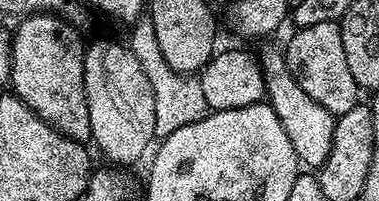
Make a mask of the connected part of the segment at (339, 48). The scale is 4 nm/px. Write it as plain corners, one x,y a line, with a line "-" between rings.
338,22
312,24
293,32
295,34
291,36
290,43
284,46
284,53
286,68
292,72
296,84
300,84
300,88
304,88
304,92
308,92
316,104
324,104
324,108
336,116
354,112
359,105
360,87
348,69
348,56
344,56
341,25

